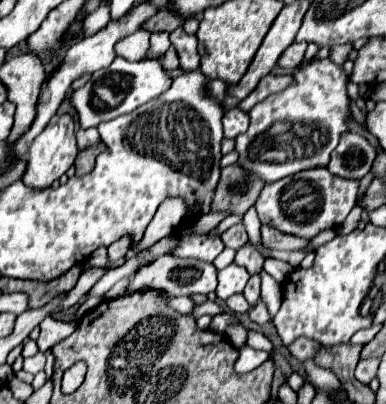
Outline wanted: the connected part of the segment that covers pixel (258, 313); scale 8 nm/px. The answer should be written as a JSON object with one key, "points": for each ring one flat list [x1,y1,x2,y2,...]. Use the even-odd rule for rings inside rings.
{"points":[[259,302,259,306,255,306,255,308,249,310,249,318,251,318,255,324,265,324,265,322,271,320,271,316,269,316,269,312,267,312,267,306,265,306,263,302]]}

